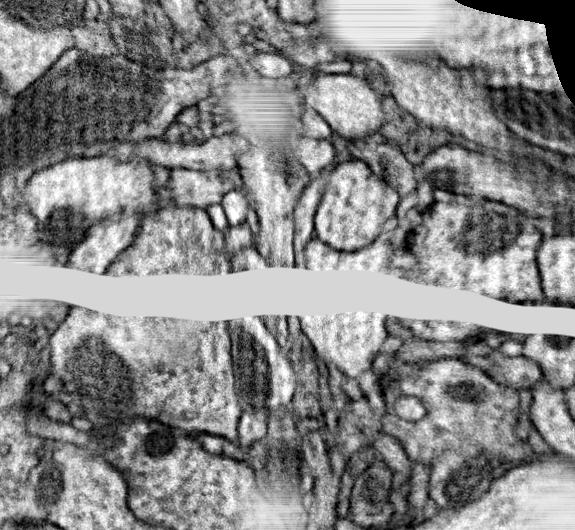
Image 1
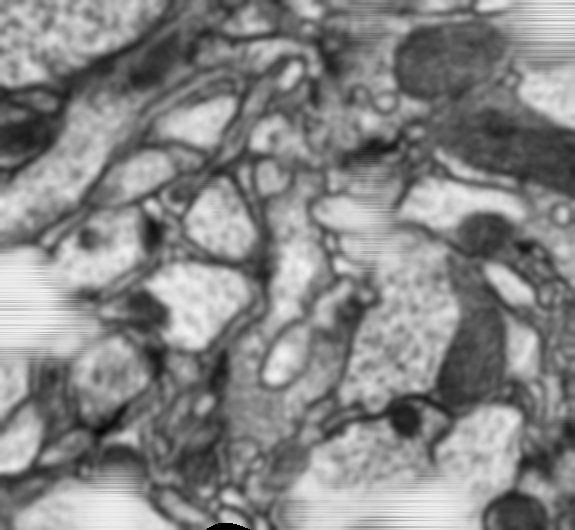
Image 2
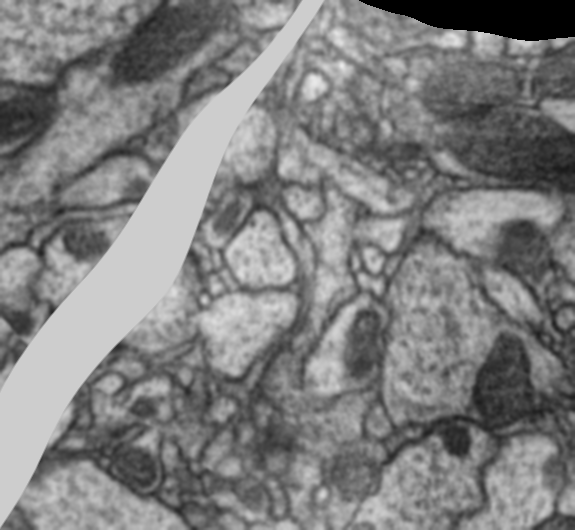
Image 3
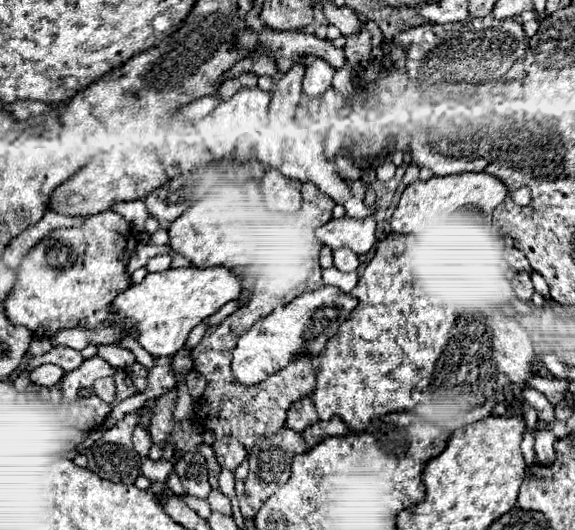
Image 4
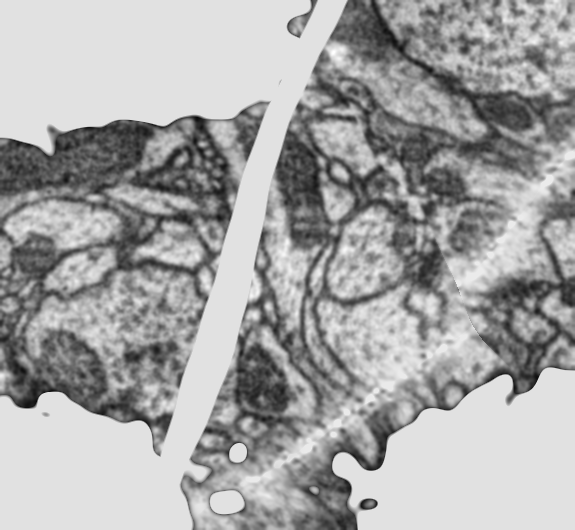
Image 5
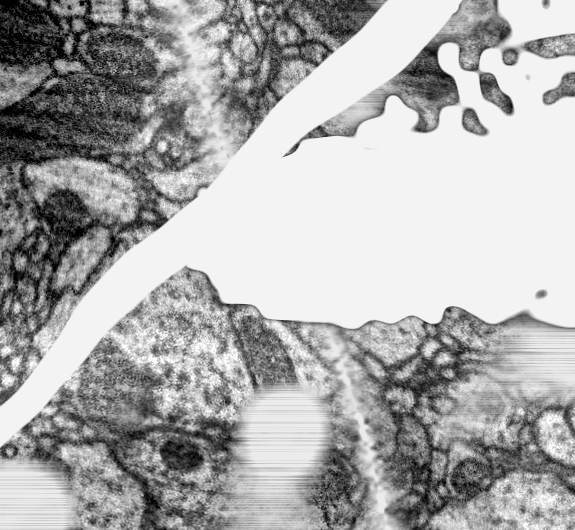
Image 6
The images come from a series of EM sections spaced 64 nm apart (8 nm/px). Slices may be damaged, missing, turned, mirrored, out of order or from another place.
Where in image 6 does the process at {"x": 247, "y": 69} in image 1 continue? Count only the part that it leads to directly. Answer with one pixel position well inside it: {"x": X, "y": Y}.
{"x": 232, "y": 67}

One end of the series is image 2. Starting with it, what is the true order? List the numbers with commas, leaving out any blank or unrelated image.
2, 4, 3, 6, 1, 5

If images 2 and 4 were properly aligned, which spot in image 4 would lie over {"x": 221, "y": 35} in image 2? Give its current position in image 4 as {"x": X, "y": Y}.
{"x": 246, "y": 26}

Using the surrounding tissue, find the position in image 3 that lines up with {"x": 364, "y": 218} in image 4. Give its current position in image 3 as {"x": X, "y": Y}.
{"x": 390, "y": 213}

